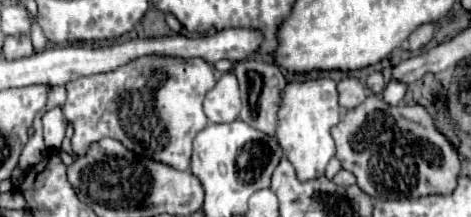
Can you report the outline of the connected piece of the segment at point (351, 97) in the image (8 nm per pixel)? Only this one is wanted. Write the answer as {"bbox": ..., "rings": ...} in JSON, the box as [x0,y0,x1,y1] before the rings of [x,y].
{"bbox":[337,77,367,109],"rings":[[[349,77],[349,79],[339,81],[337,83],[337,91],[339,91],[339,105],[343,109],[355,109],[367,97],[365,85],[359,83],[355,77]]]}

